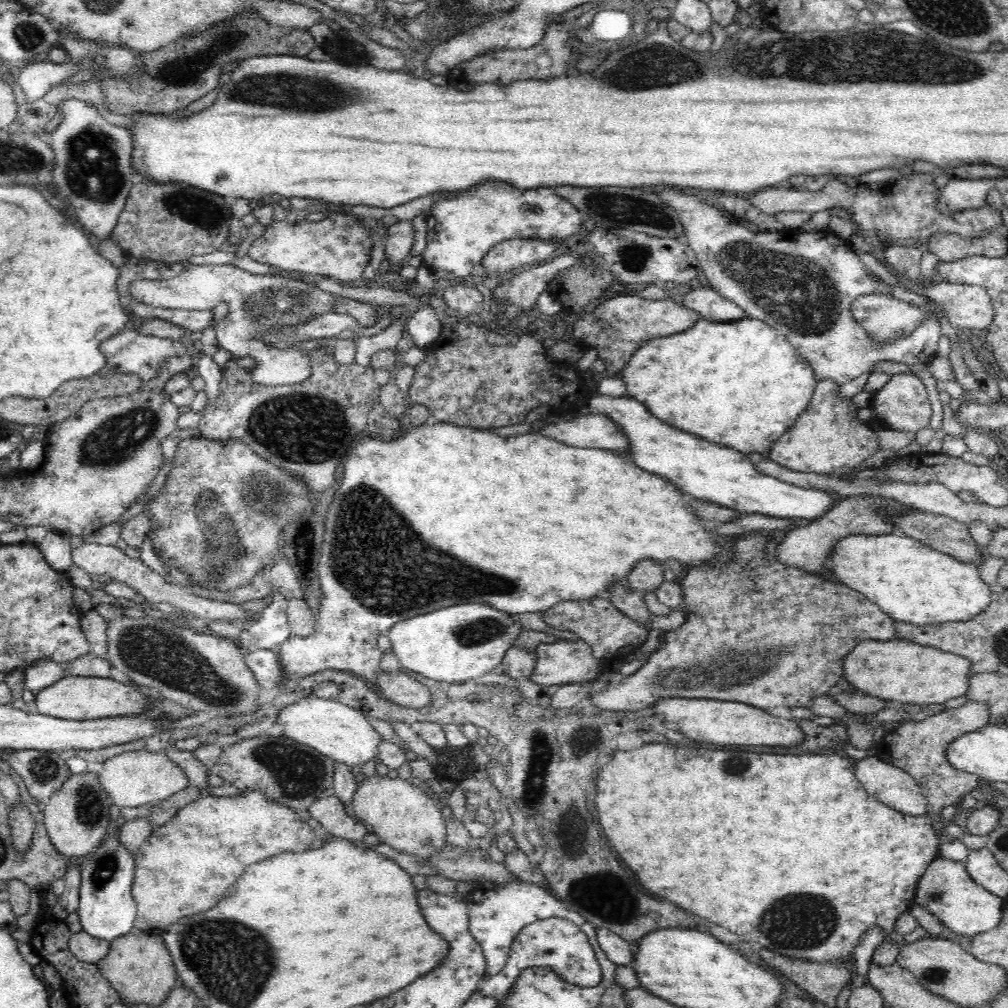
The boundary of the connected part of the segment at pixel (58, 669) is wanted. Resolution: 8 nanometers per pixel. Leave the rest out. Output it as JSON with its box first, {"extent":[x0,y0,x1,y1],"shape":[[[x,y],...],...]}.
{"extent":[22,660,68,695],"shape":[[[39,660],[22,671],[24,671],[24,689],[30,690],[34,695],[68,675],[65,663],[46,660]]]}

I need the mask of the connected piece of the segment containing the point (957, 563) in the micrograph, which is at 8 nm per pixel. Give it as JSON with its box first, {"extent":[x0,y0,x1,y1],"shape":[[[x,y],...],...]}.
{"extent":[831,534,992,626],"shape":[[[904,534],[850,535],[836,543],[831,559],[831,578],[860,592],[896,621],[918,626],[968,622],[986,611],[992,602],[990,584],[982,578],[977,564],[958,560]]]}

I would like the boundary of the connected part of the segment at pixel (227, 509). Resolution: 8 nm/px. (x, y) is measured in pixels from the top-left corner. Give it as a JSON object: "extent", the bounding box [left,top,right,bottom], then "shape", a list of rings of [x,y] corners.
{"extent":[142,436,315,592],"shape":[[[190,436],[179,440],[176,446],[176,454],[172,460],[172,468],[168,472],[160,492],[156,496],[152,496],[144,505],[142,512],[150,521],[148,536],[153,545],[154,555],[160,561],[163,568],[176,567],[178,571],[186,573],[188,581],[192,585],[198,585],[204,589],[214,590],[215,592],[234,592],[234,589],[245,587],[252,582],[252,579],[262,570],[268,571],[274,566],[278,559],[282,557],[280,552],[280,542],[284,528],[288,528],[300,514],[314,510],[314,500],[310,494],[315,494],[307,482],[299,476],[290,474],[286,469],[280,468],[272,464],[268,460],[262,458],[261,455],[254,452],[254,448],[250,448],[240,439],[228,438],[226,440],[214,440],[205,436]]]}

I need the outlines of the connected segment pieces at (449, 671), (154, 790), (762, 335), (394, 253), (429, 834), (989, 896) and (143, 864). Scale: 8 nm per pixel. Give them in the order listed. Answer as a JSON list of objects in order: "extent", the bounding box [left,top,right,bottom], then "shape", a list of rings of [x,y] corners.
[{"extent":[386,603,520,683],"shape":[[[488,603],[460,604],[452,608],[439,608],[422,616],[397,622],[386,633],[391,640],[393,654],[401,668],[411,670],[426,678],[445,683],[463,683],[478,679],[498,666],[520,632],[520,624],[512,621],[510,613],[499,611]]]},{"extent":[96,750,189,809],"shape":[[[143,750],[118,753],[108,760],[102,761],[102,768],[96,774],[100,785],[114,805],[124,809],[138,807],[149,803],[157,803],[186,789],[189,780],[182,768],[163,757],[159,753],[152,754]]]},{"extent":[621,317,819,454],"shape":[[[745,317],[739,320],[724,322],[699,319],[692,328],[687,329],[685,332],[670,337],[656,338],[647,341],[643,344],[642,348],[638,348],[638,352],[634,352],[634,356],[632,356],[630,362],[628,362],[628,366],[625,366],[621,373],[623,376],[622,380],[626,384],[627,389],[625,396],[642,402],[642,404],[648,407],[648,411],[650,411],[654,417],[662,420],[662,422],[668,423],[670,426],[696,435],[711,443],[733,448],[734,451],[740,452],[741,454],[761,454],[762,452],[768,451],[779,436],[782,436],[784,432],[792,428],[798,416],[800,416],[806,410],[806,406],[811,403],[810,400],[812,400],[812,396],[814,392],[816,392],[816,386],[819,384],[814,372],[815,370],[812,369],[810,363],[806,362],[799,352],[790,345],[786,337],[774,331],[774,328],[771,328],[762,320]]]},{"extent":[385,220,416,270],"shape":[[[399,220],[387,227],[385,256],[390,259],[391,269],[394,270],[407,262],[414,242],[416,242],[416,229],[412,221]]]},{"extent":[350,776,447,855],"shape":[[[408,776],[405,778],[373,777],[360,782],[351,804],[350,814],[369,832],[374,833],[380,843],[402,850],[411,855],[434,855],[446,844],[447,825],[444,810],[440,808],[429,791],[424,791]]]},{"extent":[914,854,1004,939],"shape":[[[938,854],[918,880],[914,892],[914,903],[928,914],[938,919],[944,928],[950,929],[955,935],[970,939],[989,932],[1000,924],[1004,908],[1002,899],[976,884],[970,876],[964,862],[944,859]]]},{"extent":[132,791,317,933],"shape":[[[243,791],[240,796],[232,798],[232,796],[211,796],[197,799],[192,801],[191,804],[184,806],[182,810],[162,828],[153,830],[151,836],[142,844],[138,849],[135,858],[135,876],[134,882],[132,882],[132,896],[137,902],[137,917],[135,926],[140,931],[157,933],[162,932],[162,928],[178,922],[182,916],[192,916],[192,914],[198,914],[198,912],[206,912],[210,908],[214,908],[218,904],[218,900],[224,896],[224,892],[238,880],[238,876],[242,876],[244,868],[248,868],[250,864],[256,864],[258,860],[266,860],[276,855],[281,855],[285,852],[299,853],[304,852],[310,844],[317,838],[317,834],[310,828],[309,824],[301,820],[296,812],[293,812],[290,808],[276,804],[274,801],[268,801],[268,798],[264,793],[260,791]]]}]

